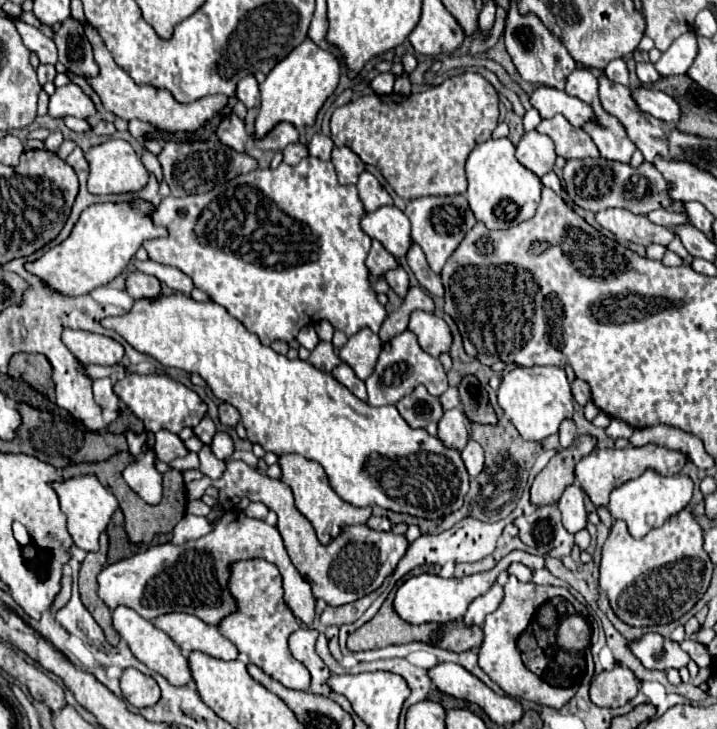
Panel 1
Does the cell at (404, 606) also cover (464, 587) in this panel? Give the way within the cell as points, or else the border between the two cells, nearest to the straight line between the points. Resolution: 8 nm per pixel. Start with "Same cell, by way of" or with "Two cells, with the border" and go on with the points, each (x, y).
Same cell, by way of (452, 597)

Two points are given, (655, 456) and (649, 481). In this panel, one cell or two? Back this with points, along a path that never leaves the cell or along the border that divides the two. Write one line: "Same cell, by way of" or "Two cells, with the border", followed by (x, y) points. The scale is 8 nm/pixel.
Two cells, with the border (607, 506), (610, 494), (615, 489), (624, 485), (627, 481), (640, 477), (649, 469), (665, 477), (679, 474)

